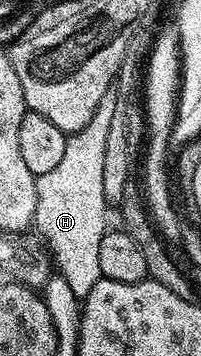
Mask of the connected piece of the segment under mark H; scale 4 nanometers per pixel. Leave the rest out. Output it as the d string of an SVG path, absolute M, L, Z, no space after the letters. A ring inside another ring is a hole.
M114 86L104 92L92 121L80 132L71 133L67 137L60 164L35 179L37 202L33 225L35 229L38 228L39 237L46 243L57 271L80 300L84 300L96 282L102 279L97 255L100 240L108 230L104 154L107 152L108 131L115 112L116 94Z

